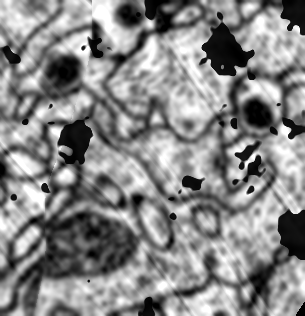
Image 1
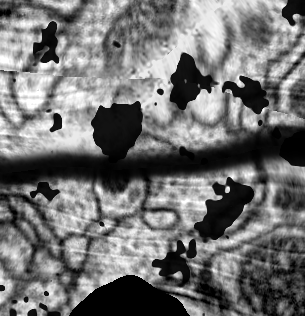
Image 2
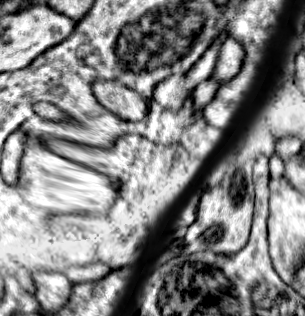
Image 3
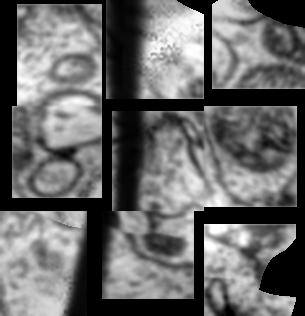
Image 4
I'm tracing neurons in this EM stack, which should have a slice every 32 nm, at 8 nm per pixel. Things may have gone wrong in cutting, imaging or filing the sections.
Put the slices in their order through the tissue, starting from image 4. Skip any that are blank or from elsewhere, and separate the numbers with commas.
4, 2, 3, 1

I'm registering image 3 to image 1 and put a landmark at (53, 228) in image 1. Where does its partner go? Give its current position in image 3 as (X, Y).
(202, 39)

